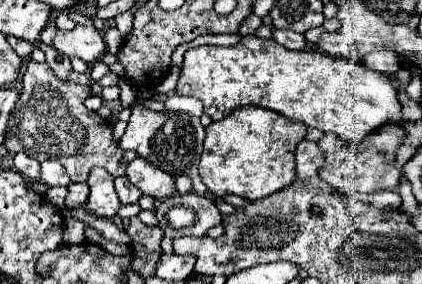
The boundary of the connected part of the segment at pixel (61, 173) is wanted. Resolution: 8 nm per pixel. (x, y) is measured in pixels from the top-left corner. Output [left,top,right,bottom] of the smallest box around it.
[40,160,70,186]

